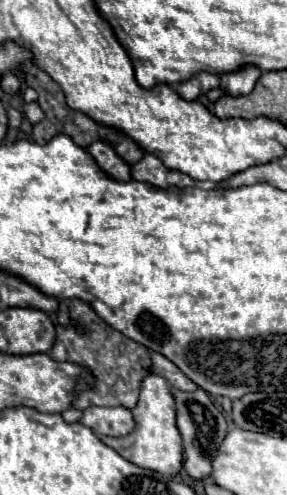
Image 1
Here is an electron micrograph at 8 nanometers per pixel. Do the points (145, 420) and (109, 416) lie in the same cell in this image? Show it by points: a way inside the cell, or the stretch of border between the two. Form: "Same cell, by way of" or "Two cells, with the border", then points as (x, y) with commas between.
Two cells, with the border (99, 435), (126, 437), (126, 435), (132, 433), (136, 428), (132, 410)

